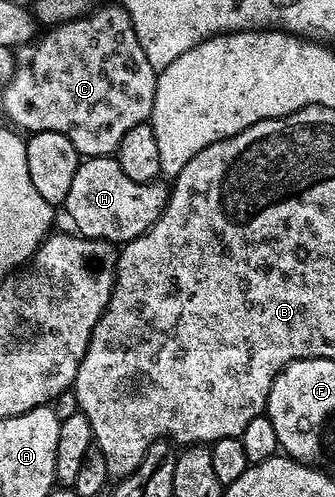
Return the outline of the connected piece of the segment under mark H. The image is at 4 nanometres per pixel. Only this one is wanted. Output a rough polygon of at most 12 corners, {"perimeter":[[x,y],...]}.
{"perimeter":[[115,156],[85,157],[62,209],[81,237],[123,243],[162,215],[169,186]]}

